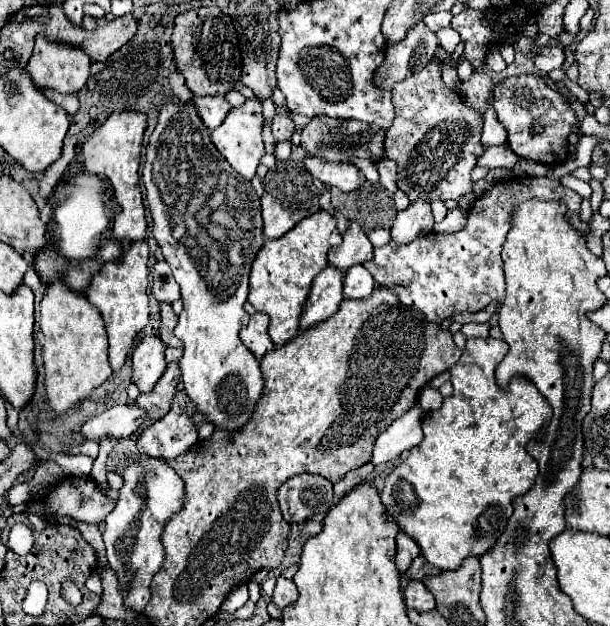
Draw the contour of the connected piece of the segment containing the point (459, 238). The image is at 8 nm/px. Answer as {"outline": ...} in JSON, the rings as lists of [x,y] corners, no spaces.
{"outline":[[[511,178],[493,186],[473,202],[467,216],[467,226],[457,234],[427,234],[407,246],[389,242],[387,246],[375,248],[373,260],[365,262],[363,266],[373,274],[379,286],[395,290],[401,304],[419,308],[433,324],[441,324],[443,320],[457,316],[457,312],[479,312],[493,302],[501,304],[505,298],[501,250],[507,232],[511,230],[513,210],[531,198],[565,202],[565,220],[575,226],[581,236],[589,236],[591,228],[581,220],[579,194],[549,178]]]}

